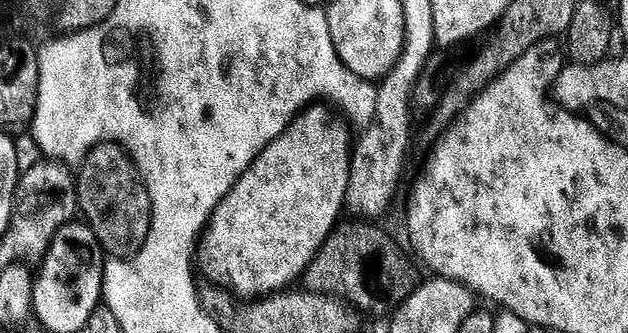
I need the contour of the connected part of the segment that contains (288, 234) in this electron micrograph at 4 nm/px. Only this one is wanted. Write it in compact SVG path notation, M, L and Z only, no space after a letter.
M313 105L300 112L292 124L283 135L280 135L273 143L268 144L268 148L248 166L247 171L241 175L239 181L232 186L230 193L212 211L212 216L208 220L203 231L202 238L198 243L198 267L204 270L204 275L208 279L217 279L217 284L231 289L237 296L256 295L252 297L267 297L277 293L283 293L293 286L292 283L299 280L308 272L308 266L314 261L314 257L324 248L325 241L332 236L341 222L340 210L345 210L345 199L347 197L348 178L351 173L350 141L348 143L348 127L331 111L328 105Z

